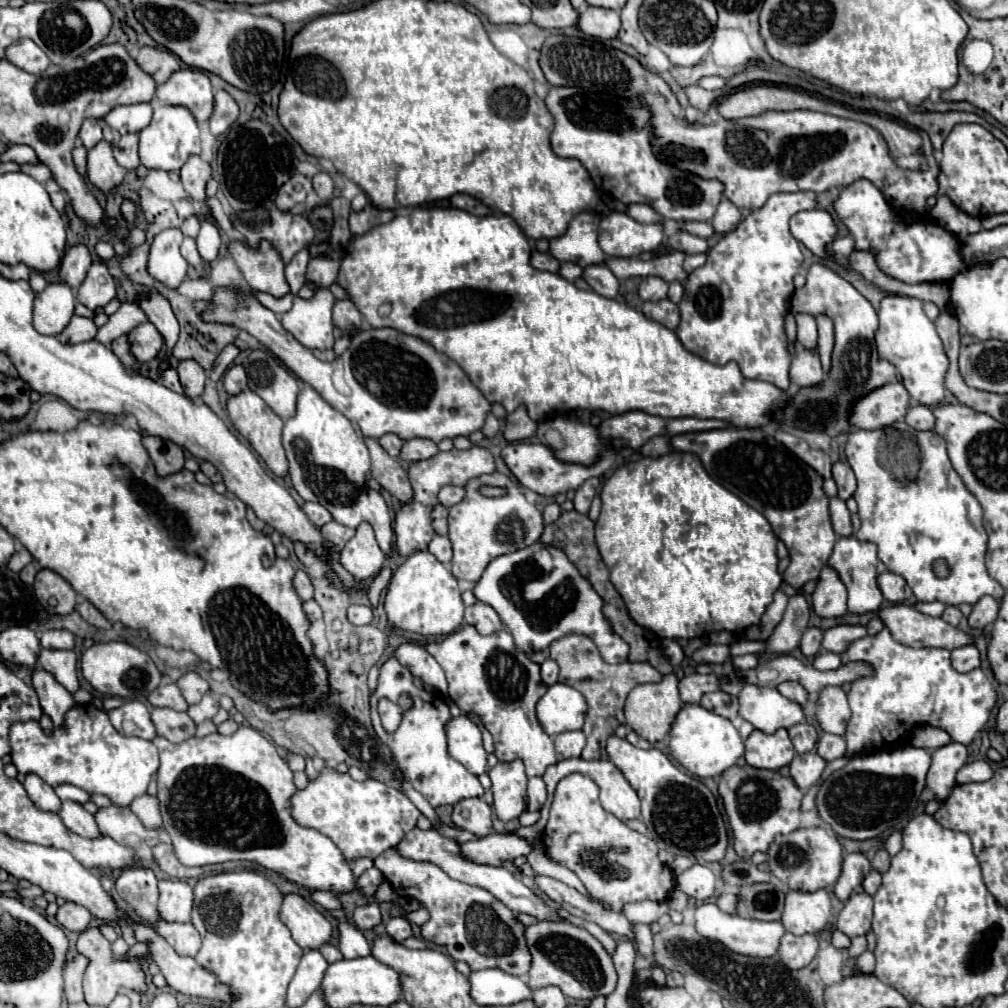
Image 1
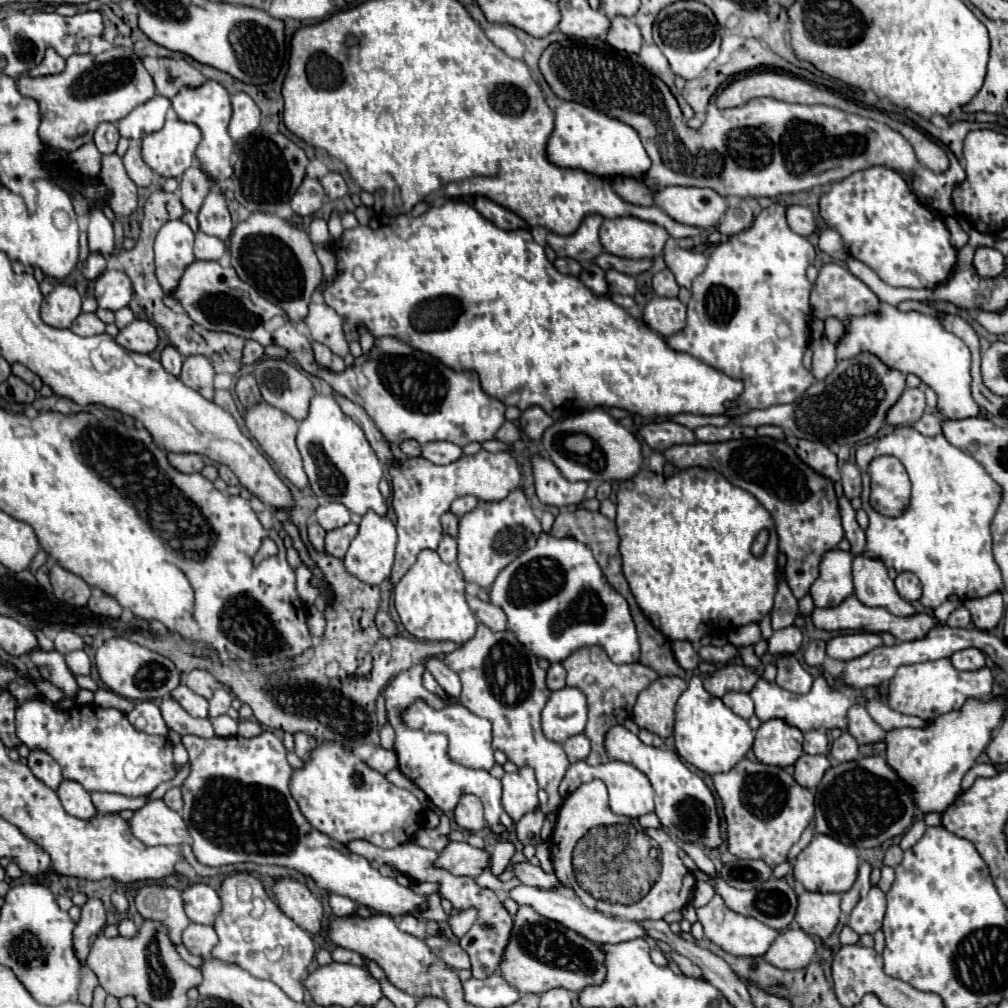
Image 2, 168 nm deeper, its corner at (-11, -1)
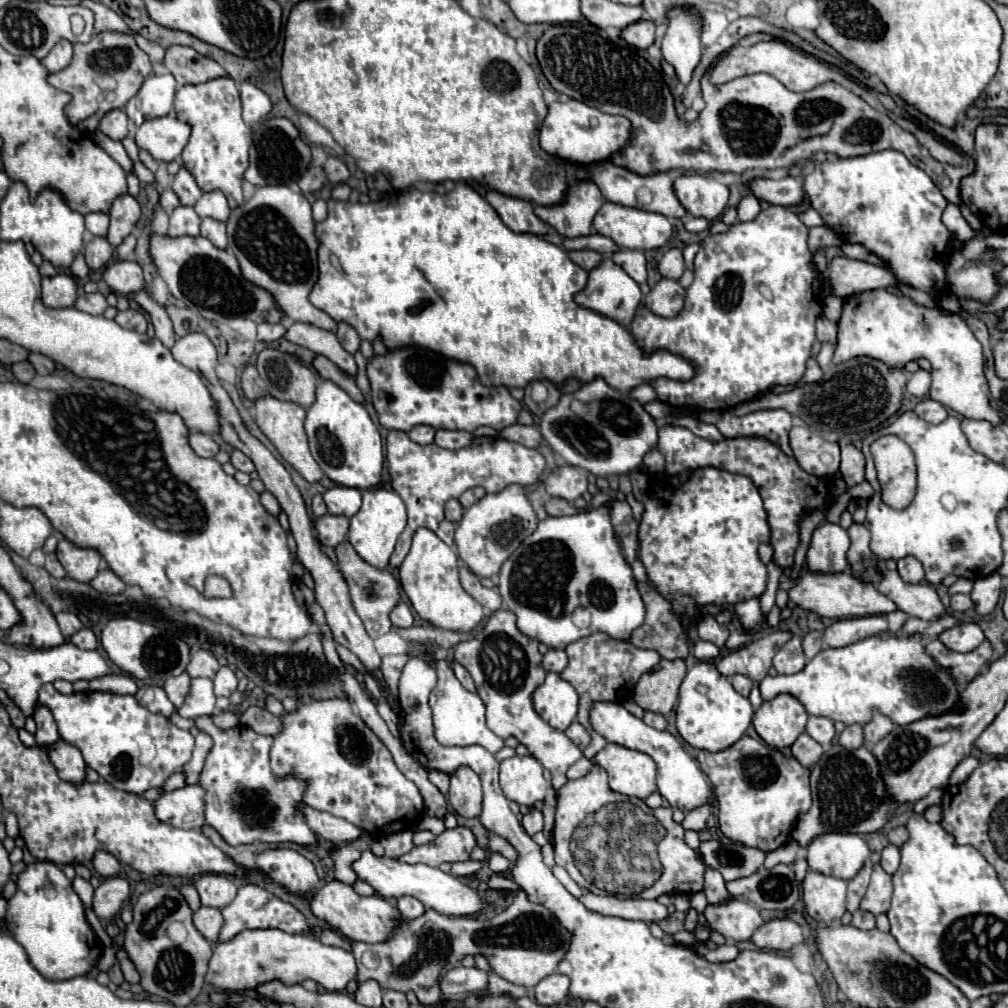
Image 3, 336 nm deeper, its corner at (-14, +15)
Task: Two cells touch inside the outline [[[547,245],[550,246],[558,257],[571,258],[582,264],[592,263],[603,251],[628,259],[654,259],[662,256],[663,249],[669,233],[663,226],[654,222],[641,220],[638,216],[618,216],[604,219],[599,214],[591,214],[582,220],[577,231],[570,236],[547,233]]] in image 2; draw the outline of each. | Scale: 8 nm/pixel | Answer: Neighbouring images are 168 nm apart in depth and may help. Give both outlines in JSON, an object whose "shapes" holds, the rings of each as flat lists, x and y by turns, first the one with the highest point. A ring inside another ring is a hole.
{"shapes":[[[591,214,582,220,577,231,570,236,547,233,546,243,558,257,571,258,582,264,592,263,604,251,599,237,603,222,603,216]],[[638,216,604,219,599,230,604,251,628,259,662,256,669,233,663,226]]]}

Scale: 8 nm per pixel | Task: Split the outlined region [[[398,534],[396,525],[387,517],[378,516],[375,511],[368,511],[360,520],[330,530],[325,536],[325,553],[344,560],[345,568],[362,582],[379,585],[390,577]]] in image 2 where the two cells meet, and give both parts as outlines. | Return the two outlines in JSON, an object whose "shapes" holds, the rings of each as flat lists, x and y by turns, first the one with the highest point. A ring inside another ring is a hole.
{"shapes":[[[368,511,365,516,357,520,359,531,353,538,344,558,345,568,362,582,369,585,379,585,390,577,394,563,394,555,398,540,396,525,387,517,378,516,375,511]],[[353,519,352,522,330,530,325,536,325,553,334,558,344,558,347,549,351,544,353,538,357,536,359,526,357,520]]]}

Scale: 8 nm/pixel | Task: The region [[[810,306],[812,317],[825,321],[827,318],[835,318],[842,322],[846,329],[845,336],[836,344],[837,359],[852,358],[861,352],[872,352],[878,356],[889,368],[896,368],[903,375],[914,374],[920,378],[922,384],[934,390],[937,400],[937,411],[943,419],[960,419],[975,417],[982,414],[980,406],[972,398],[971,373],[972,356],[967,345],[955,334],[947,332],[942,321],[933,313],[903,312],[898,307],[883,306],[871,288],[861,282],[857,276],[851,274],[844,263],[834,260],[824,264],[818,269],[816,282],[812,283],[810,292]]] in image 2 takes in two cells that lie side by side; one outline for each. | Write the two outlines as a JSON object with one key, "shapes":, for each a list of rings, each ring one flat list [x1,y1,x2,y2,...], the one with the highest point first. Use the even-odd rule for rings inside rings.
{"shapes":[[[834,260,824,264,818,269,816,282,812,283,810,292,810,306,812,317,825,321,827,318,835,318,842,322,845,329,850,329,851,320,855,317,878,315,883,306,871,288,861,282,857,276,851,274,844,263]],[[881,306,880,314,855,317,851,320,850,329,846,329,845,336,836,344,837,359,852,358,861,352,872,352,878,356,889,368,896,368,903,375,914,374,920,378,922,384,934,390,937,400,937,411,943,419,960,419,975,417,982,414,980,406,972,398,971,373,972,356,967,345,955,334,947,332,942,321,933,313,903,312,898,307]]]}

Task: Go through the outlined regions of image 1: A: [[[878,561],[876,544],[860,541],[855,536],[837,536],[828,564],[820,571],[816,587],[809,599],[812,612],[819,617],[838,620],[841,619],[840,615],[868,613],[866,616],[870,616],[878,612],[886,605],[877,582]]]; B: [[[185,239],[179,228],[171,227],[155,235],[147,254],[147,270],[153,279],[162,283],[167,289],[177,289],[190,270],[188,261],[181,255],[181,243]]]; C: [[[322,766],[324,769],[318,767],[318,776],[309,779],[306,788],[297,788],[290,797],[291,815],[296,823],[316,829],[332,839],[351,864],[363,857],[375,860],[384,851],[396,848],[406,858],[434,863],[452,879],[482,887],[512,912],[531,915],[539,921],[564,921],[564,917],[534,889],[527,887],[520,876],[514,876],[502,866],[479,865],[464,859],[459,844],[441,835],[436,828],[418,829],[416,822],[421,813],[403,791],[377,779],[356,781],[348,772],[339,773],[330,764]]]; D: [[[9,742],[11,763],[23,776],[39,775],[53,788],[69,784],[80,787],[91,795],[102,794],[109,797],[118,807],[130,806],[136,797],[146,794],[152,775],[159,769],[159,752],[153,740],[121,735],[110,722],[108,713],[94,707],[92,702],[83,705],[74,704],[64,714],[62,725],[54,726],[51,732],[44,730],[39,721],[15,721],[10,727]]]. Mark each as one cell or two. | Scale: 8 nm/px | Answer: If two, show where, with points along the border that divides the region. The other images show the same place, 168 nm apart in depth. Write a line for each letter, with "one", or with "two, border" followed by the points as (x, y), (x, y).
A: two, border (826, 564), (836, 572), (845, 587), (846, 611), (848, 614)
B: one
C: two, border (415, 827), (404, 836), (395, 847)
D: one

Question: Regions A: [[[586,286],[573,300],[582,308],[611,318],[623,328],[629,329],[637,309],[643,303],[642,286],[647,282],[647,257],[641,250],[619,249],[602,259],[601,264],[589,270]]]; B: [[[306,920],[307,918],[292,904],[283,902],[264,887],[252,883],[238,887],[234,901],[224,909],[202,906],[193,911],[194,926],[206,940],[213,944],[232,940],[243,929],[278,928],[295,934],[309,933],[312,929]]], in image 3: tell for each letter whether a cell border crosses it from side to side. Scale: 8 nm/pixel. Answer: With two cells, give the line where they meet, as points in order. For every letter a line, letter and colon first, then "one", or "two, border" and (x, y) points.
A: two, border (610, 256), (625, 271), (641, 286)
B: two, border (221, 909), (223, 923), (218, 934), (219, 940)

